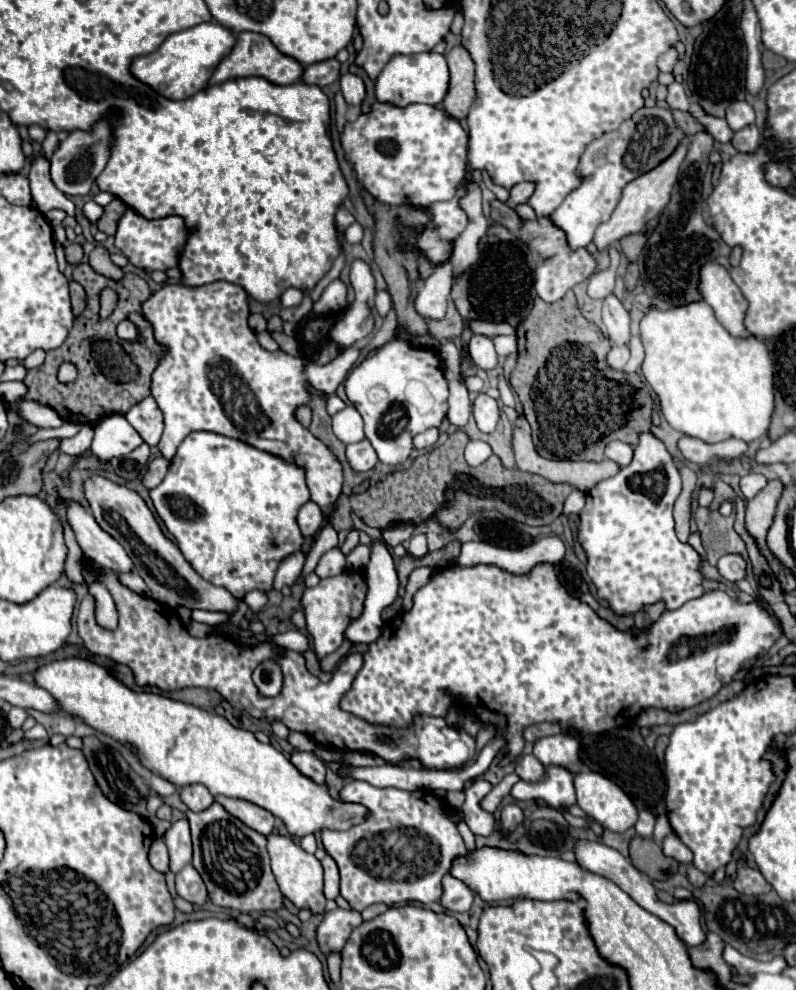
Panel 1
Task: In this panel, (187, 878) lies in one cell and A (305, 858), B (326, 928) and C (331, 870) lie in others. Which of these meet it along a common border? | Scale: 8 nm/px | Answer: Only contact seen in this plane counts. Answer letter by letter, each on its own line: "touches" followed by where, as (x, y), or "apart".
A: apart
B: apart
C: apart

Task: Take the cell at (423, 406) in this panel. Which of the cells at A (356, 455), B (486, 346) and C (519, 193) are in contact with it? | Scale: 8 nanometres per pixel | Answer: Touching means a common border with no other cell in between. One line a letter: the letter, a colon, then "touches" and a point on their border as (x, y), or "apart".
A: touches (373, 448)
B: apart
C: apart

